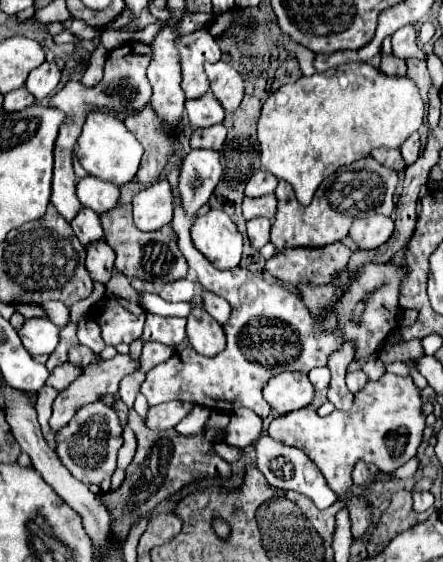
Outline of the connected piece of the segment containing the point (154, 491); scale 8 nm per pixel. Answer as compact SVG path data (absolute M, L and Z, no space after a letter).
M135 410L129 412L129 426L137 434L137 454L125 470L127 476L123 484L113 494L103 496L107 508L111 508L111 530L117 542L125 542L129 528L137 524L141 516L151 514L161 500L169 498L185 484L205 476L231 476L229 464L215 454L213 444L209 440L205 444L205 436L181 436L173 428L149 430L147 426L141 426L141 416Z

